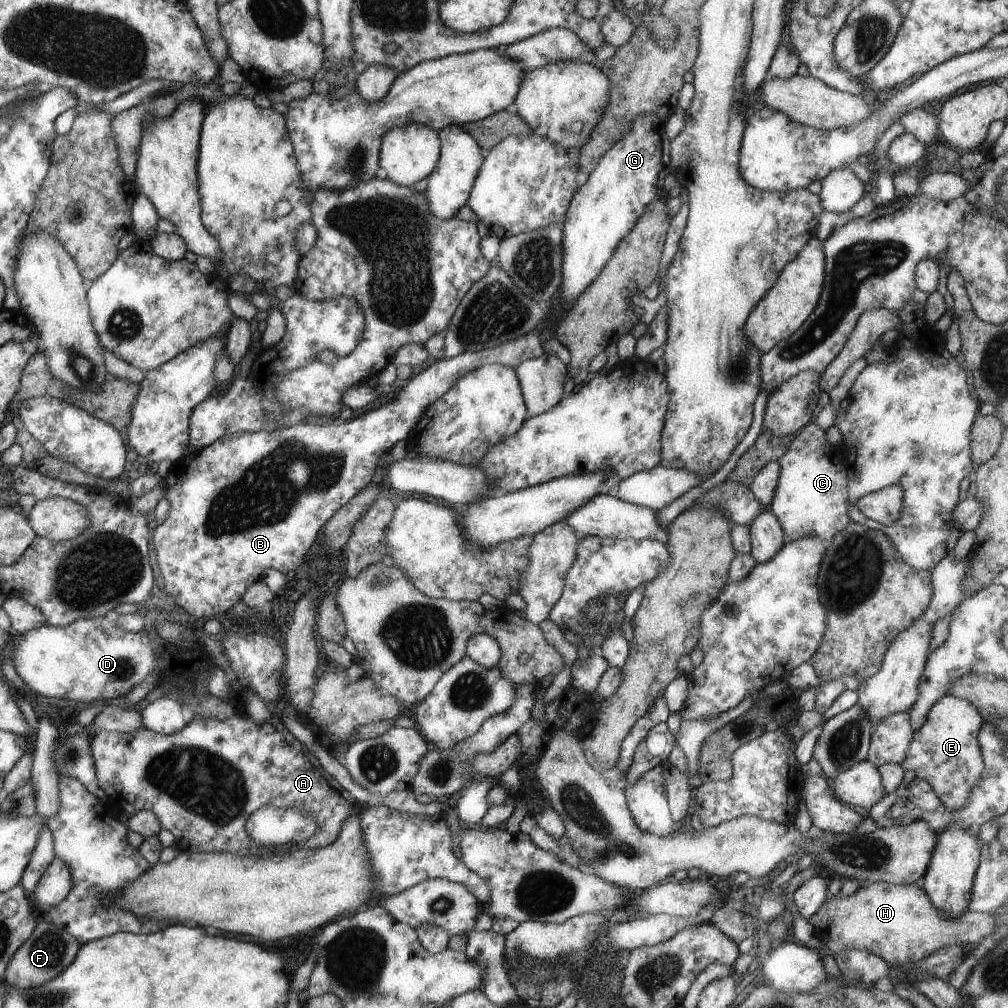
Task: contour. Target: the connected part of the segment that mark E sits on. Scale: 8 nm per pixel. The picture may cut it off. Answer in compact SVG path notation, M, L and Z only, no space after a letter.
M948 694L942 696L928 710L924 725L912 736L900 766L903 770L913 770L916 778L926 781L948 810L960 810L968 804L970 790L984 772L984 760L978 743L981 726L982 716L970 702Z

